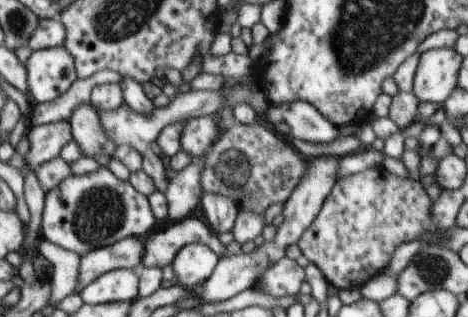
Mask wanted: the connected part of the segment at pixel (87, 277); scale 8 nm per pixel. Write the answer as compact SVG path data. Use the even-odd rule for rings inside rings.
M129 236L117 243L97 248L80 256L78 284L74 293L80 293L92 281L104 273L140 264L144 252L144 243L139 238Z

